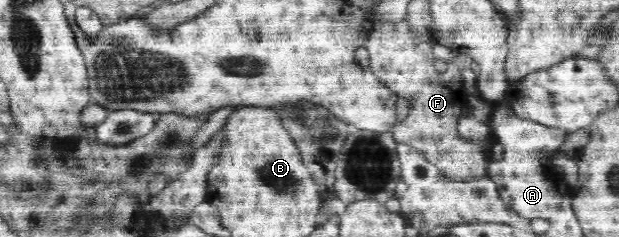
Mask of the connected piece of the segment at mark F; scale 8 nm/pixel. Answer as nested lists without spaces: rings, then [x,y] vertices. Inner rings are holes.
[[[375,32],[371,34],[366,42],[366,49],[370,52],[369,70],[395,95],[397,98],[408,100],[410,110],[408,118],[401,124],[397,124],[391,132],[397,143],[406,143],[414,146],[425,158],[433,163],[436,168],[453,181],[473,180],[487,175],[490,161],[483,157],[479,147],[464,142],[460,138],[457,124],[464,116],[470,115],[470,105],[467,101],[469,95],[465,89],[463,76],[465,70],[470,68],[470,60],[464,56],[456,56],[449,62],[446,70],[431,70],[425,66],[425,54],[417,52],[401,52],[389,56],[389,66],[381,66],[383,58],[379,60],[379,46],[375,46]]]

